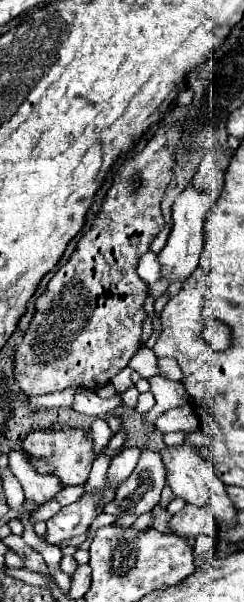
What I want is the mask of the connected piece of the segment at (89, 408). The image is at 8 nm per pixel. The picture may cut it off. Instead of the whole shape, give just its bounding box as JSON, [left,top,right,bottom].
[74,389,122,415]

